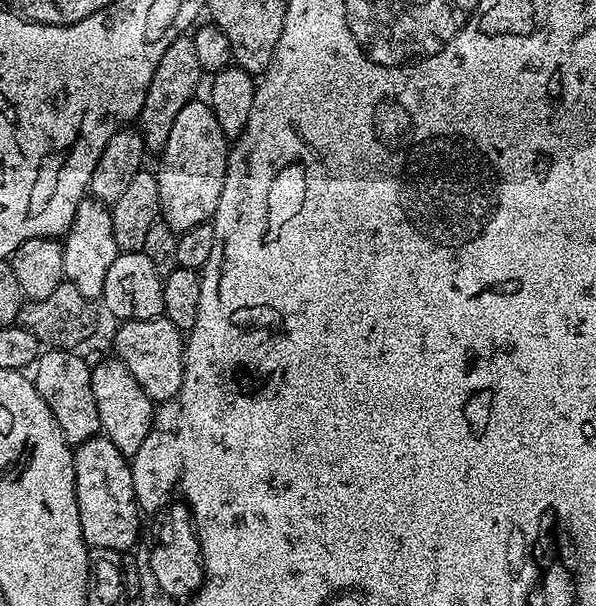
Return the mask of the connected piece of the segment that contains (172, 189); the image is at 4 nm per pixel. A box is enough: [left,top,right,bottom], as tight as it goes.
[157,99,229,233]

